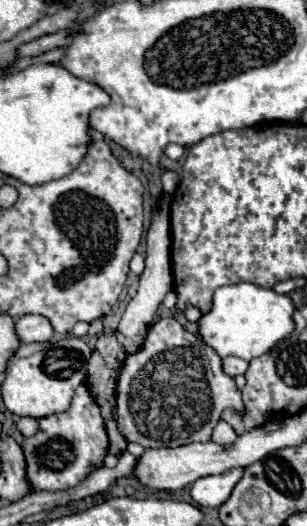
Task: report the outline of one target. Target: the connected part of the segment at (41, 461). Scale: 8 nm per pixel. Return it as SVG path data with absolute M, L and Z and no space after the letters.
M80 385L72 399L72 407L66 413L38 419L38 433L26 437L22 443L26 457L26 479L32 491L60 491L76 487L88 473L104 463L108 453L108 435L100 405L94 401L90 389Z

